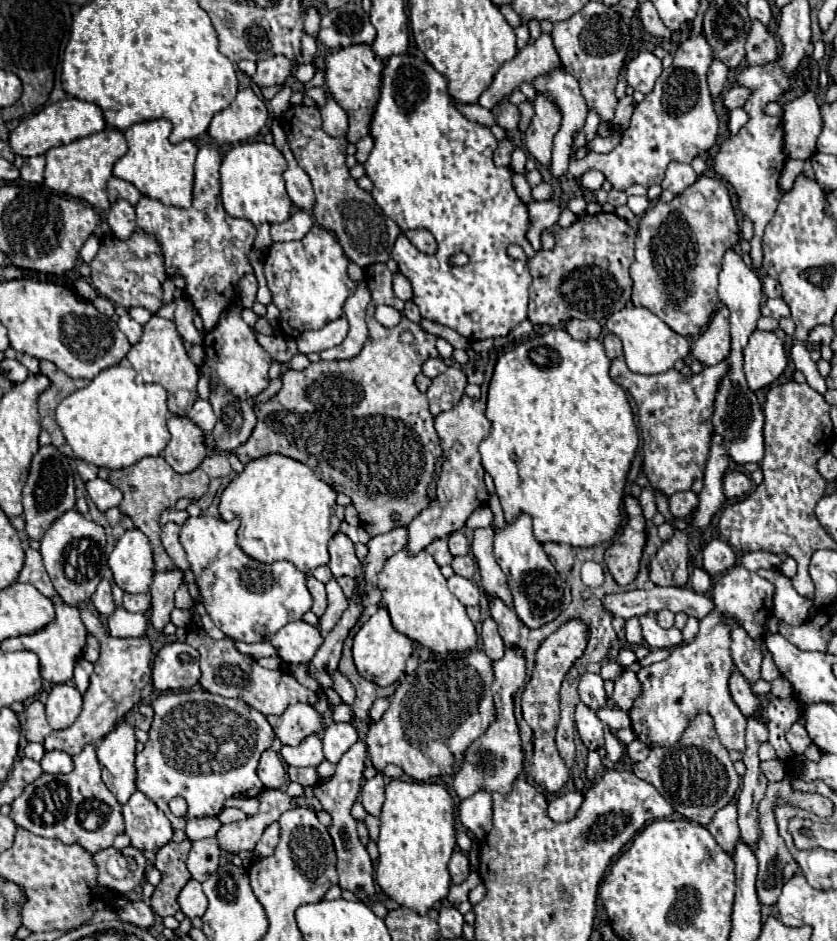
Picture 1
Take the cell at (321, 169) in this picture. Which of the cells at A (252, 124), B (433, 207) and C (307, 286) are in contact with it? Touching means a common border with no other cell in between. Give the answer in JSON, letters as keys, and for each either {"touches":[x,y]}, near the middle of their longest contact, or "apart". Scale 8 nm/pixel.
{"A":"apart","B":{"touches":[390,219]},"C":{"touches":[335,238]}}

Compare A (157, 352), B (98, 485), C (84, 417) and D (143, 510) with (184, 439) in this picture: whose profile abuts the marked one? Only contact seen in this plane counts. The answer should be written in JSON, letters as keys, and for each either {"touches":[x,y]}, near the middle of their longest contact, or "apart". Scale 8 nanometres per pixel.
{"A":{"touches":[178,414]},"B":"apart","C":{"touches":[169,433]},"D":{"touches":[174,469]}}

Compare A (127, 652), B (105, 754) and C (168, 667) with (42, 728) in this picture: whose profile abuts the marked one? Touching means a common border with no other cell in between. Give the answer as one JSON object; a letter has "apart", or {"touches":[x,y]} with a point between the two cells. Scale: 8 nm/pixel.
{"A":{"touches":[47,735]},"B":"apart","C":"apart"}

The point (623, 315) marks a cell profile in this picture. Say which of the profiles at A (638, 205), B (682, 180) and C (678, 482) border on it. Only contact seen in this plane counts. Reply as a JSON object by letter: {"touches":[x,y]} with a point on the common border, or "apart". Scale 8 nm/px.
{"A":"apart","B":"apart","C":{"touches":[643,373]}}

